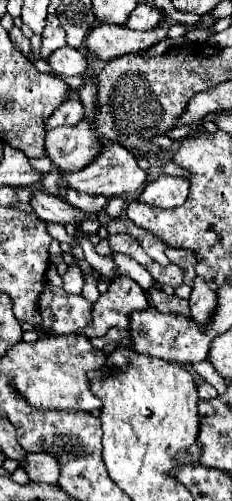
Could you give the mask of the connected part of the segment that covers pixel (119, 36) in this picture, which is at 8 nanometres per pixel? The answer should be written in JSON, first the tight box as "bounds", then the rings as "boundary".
{"bounds":[84,16,178,60],"boundary":[[[168,16],[164,18],[162,28],[156,28],[154,32],[140,32],[126,26],[114,26],[114,24],[98,24],[88,32],[84,40],[84,52],[98,60],[112,60],[122,54],[138,52],[164,40],[166,32],[174,24],[178,22]]]}

